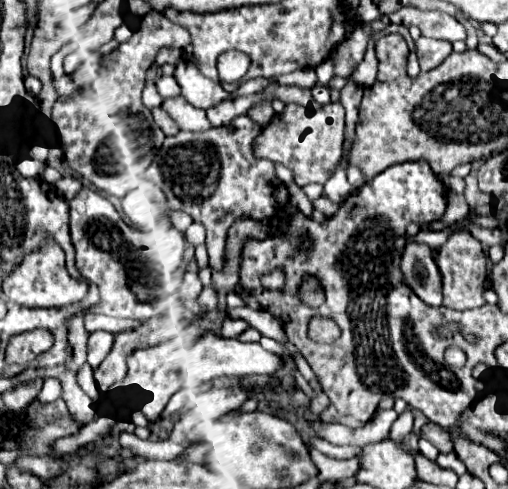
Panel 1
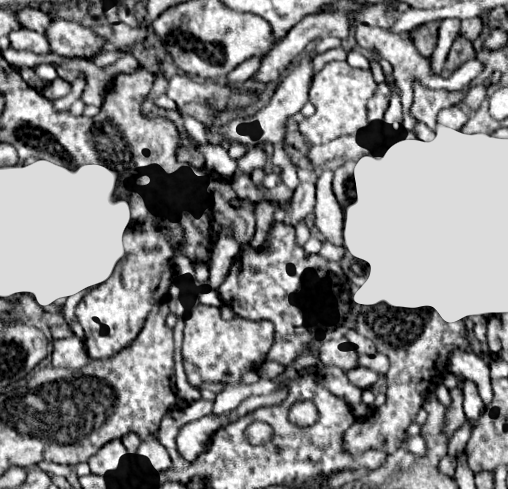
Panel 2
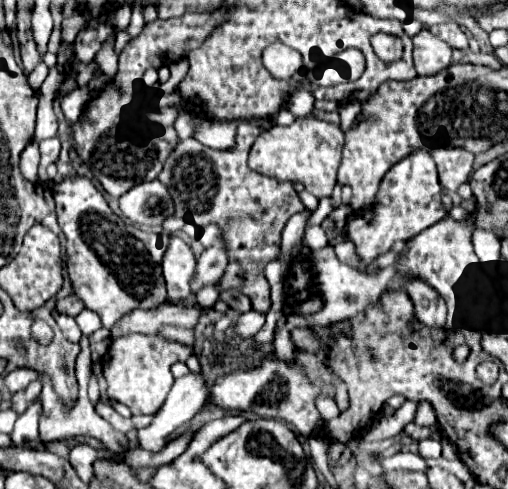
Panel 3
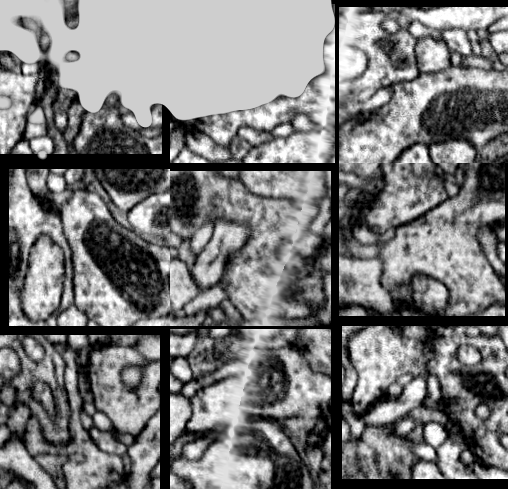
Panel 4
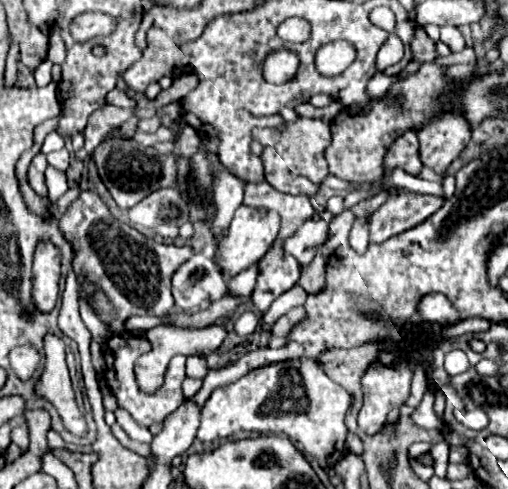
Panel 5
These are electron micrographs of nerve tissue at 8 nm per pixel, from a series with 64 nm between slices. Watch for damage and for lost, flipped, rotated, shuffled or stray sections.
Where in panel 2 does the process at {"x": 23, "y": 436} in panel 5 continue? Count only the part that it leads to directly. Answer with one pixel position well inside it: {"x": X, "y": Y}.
{"x": 469, "y": 28}

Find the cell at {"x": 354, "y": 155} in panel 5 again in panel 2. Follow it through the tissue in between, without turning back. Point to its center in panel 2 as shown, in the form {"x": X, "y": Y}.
{"x": 64, "y": 415}

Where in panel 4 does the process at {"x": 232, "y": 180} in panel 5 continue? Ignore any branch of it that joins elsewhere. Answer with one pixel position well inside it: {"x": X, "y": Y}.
{"x": 199, "y": 240}

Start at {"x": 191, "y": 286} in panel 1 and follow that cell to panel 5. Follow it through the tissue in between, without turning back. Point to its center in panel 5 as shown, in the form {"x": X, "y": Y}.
{"x": 252, "y": 231}

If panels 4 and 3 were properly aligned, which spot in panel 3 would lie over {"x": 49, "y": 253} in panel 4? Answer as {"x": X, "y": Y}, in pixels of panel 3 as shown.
{"x": 42, "y": 241}

